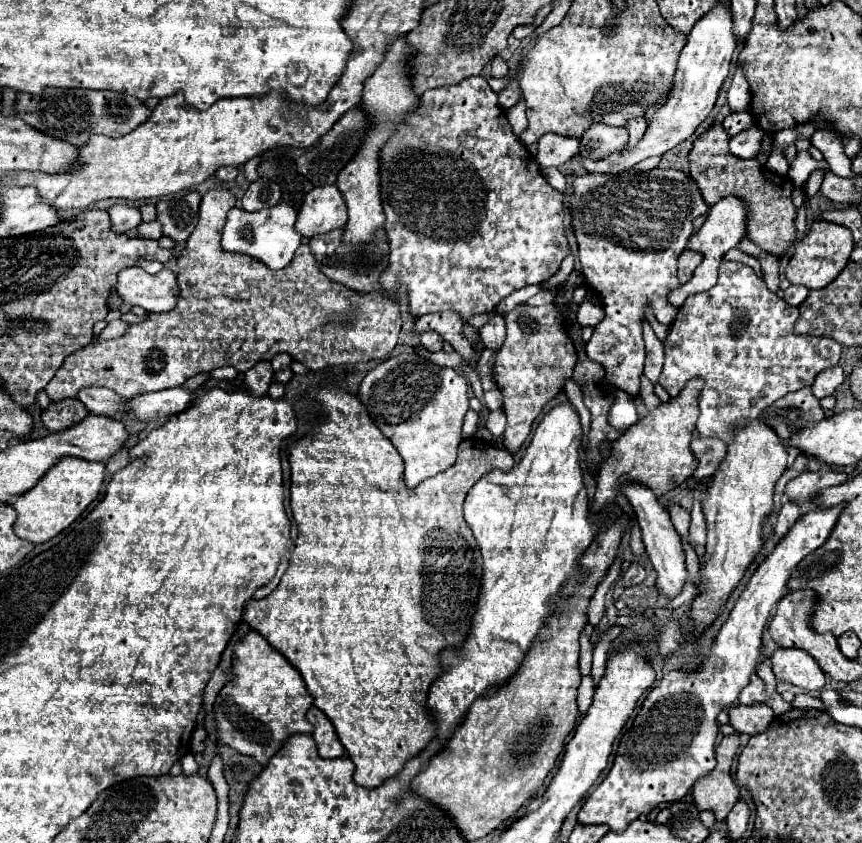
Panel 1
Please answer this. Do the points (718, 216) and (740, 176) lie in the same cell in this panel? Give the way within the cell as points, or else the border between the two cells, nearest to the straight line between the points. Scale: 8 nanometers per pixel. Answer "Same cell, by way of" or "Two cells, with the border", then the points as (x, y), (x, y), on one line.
Two cells, with the border (710, 206), (715, 205), (715, 203), (724, 199), (727, 195), (742, 197), (748, 207), (746, 240)

